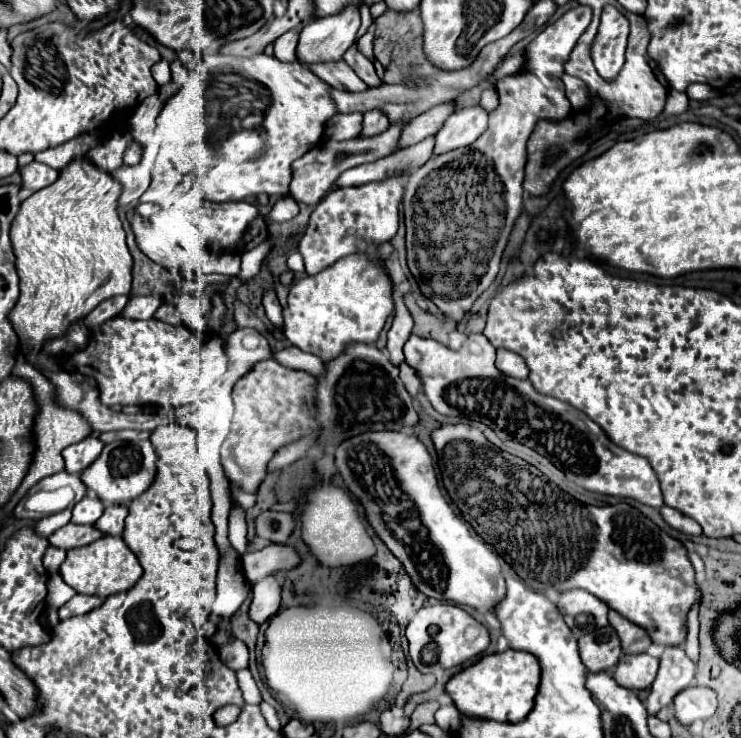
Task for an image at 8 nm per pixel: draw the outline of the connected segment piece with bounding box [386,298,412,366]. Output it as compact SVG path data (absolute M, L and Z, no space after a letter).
M396 298L396 318L394 318L392 328L388 330L388 344L386 344L386 350L390 354L390 362L394 362L394 366L400 366L404 362L402 346L408 340L410 330L412 330L412 318L406 312L402 298Z

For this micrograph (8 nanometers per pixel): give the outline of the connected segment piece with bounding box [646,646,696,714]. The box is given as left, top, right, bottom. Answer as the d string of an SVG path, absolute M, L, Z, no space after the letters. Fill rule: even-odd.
M668 646L660 658L660 668L648 696L648 714L656 714L662 706L670 706L674 696L694 684L696 664L686 656L682 646Z

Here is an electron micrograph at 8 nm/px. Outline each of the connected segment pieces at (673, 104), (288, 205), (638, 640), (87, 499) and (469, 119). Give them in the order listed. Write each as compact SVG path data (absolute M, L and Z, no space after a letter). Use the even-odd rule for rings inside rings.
M670 90L670 96L668 96L668 102L666 102L666 108L664 108L664 116L678 116L682 112L688 110L688 96L684 92L676 92L676 90Z
M282 196L274 208L270 210L270 214L266 216L266 220L270 222L288 222L292 220L296 214L298 214L298 202L292 198L292 196Z
M610 610L608 620L610 620L610 626L614 626L614 630L622 642L622 654L642 654L652 644L646 630L628 622L620 614L616 614L614 610Z
M84 496L72 508L72 522L74 524L94 524L104 512L104 504L96 496Z
M476 104L470 108L462 108L452 114L442 130L436 134L434 154L444 154L454 148L462 148L472 144L488 126L488 112Z

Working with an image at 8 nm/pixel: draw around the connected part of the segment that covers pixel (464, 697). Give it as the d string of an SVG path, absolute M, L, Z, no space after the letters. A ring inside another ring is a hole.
M506 650L480 658L474 666L458 672L448 684L446 692L454 700L460 714L478 720L496 722L522 722L534 708L534 696L540 682L540 664L528 652Z

